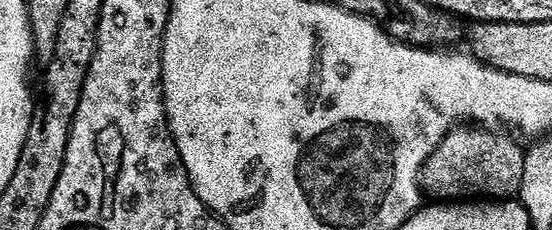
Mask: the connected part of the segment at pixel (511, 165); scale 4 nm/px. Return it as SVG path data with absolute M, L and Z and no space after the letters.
M460 126L451 132L444 140L441 142L439 149L427 159L425 166L423 167L423 172L419 175L419 183L421 185L422 191L427 192L431 195L430 199L435 202L471 202L476 198L486 198L489 200L509 200L518 197L519 191L521 190L521 182L525 178L525 158L527 157L527 152L525 148L522 148L517 141L511 136L502 136L499 132L487 132L491 130L484 130L479 126Z

